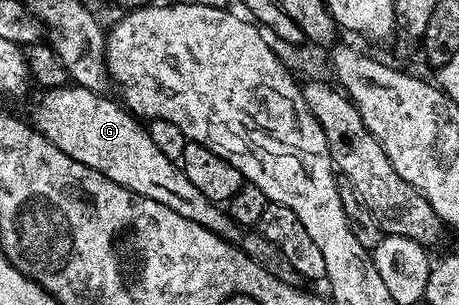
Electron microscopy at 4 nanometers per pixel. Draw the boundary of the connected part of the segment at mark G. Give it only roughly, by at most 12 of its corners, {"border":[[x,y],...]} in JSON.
{"border":[[44,90],[31,124],[63,155],[199,223],[280,281],[289,261],[155,147],[112,96]]}

